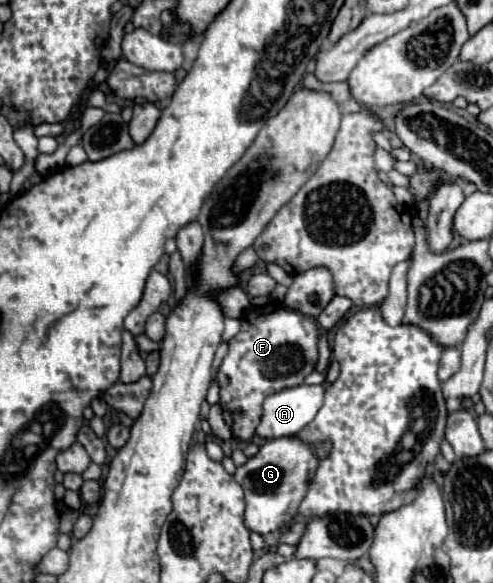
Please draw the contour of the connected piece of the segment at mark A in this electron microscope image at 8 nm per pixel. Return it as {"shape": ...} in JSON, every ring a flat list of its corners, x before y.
{"shape":[[298,385,280,393,268,395,264,401,264,415,256,429,262,439,278,439,296,435,318,413,324,401,322,385]]}

